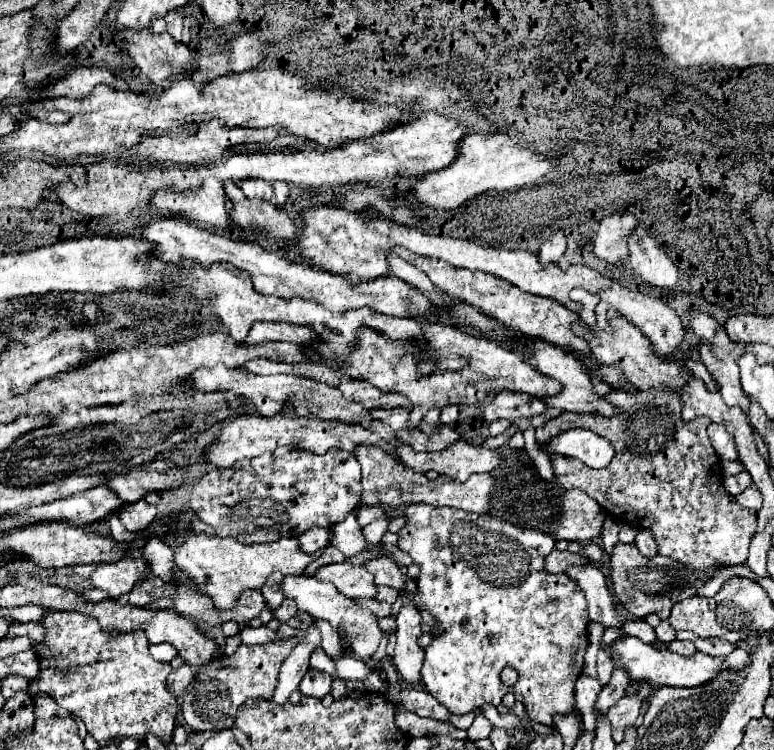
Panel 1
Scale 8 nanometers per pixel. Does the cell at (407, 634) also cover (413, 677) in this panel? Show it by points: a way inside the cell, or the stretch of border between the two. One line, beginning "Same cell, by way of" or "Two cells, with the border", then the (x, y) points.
Same cell, by way of (404, 657)

